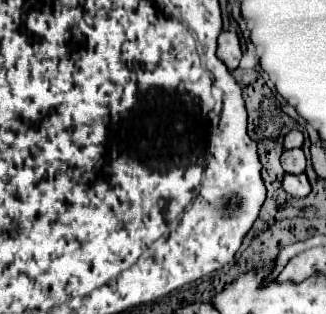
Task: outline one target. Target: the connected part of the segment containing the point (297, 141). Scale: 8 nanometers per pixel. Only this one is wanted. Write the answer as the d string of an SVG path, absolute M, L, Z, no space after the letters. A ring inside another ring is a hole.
M297 129L289 131L289 135L285 137L285 143L283 143L283 149L287 149L287 151L295 149L295 147L303 147L303 133Z

